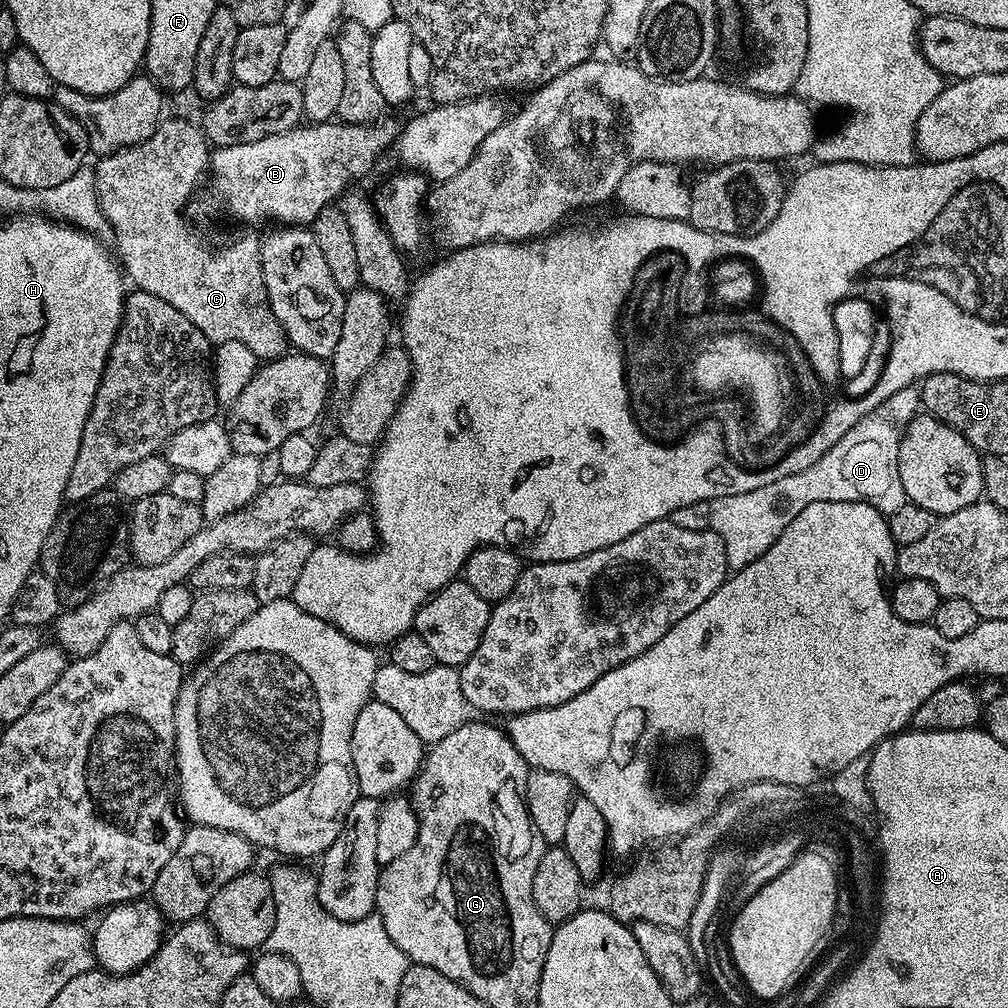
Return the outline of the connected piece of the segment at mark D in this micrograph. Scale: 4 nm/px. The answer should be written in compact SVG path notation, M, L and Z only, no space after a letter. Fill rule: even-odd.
M919 387L903 388L898 390L884 403L882 408L876 409L871 416L865 420L860 420L822 458L818 458L812 466L806 466L806 470L790 474L786 478L778 478L778 482L770 482L766 486L758 486L758 490L746 490L746 494L726 494L722 498L711 501L708 513L710 514L710 528L722 538L722 546L726 546L726 562L729 569L739 570L745 568L754 558L762 558L770 546L810 506L810 502L858 502L865 500L868 504L873 504L882 513L898 510L906 502L904 491L902 490L902 477L898 475L898 450L902 439L901 426L907 425L908 421L914 419L921 411Z

